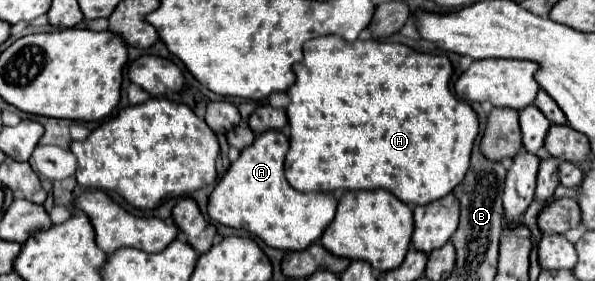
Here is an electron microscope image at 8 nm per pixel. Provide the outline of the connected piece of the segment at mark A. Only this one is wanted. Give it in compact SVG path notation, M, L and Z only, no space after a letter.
M265 131L257 135L253 145L241 151L239 159L231 163L229 171L217 183L209 195L207 215L211 221L241 229L247 223L247 231L259 237L265 245L287 251L303 251L317 241L325 227L333 221L337 211L337 199L333 193L299 193L295 191L283 171L289 139L281 131Z

